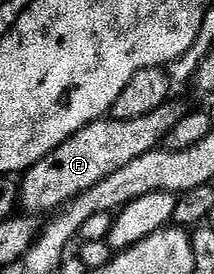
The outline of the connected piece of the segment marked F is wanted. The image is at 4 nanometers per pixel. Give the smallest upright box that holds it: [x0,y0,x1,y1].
[17,98,191,214]

